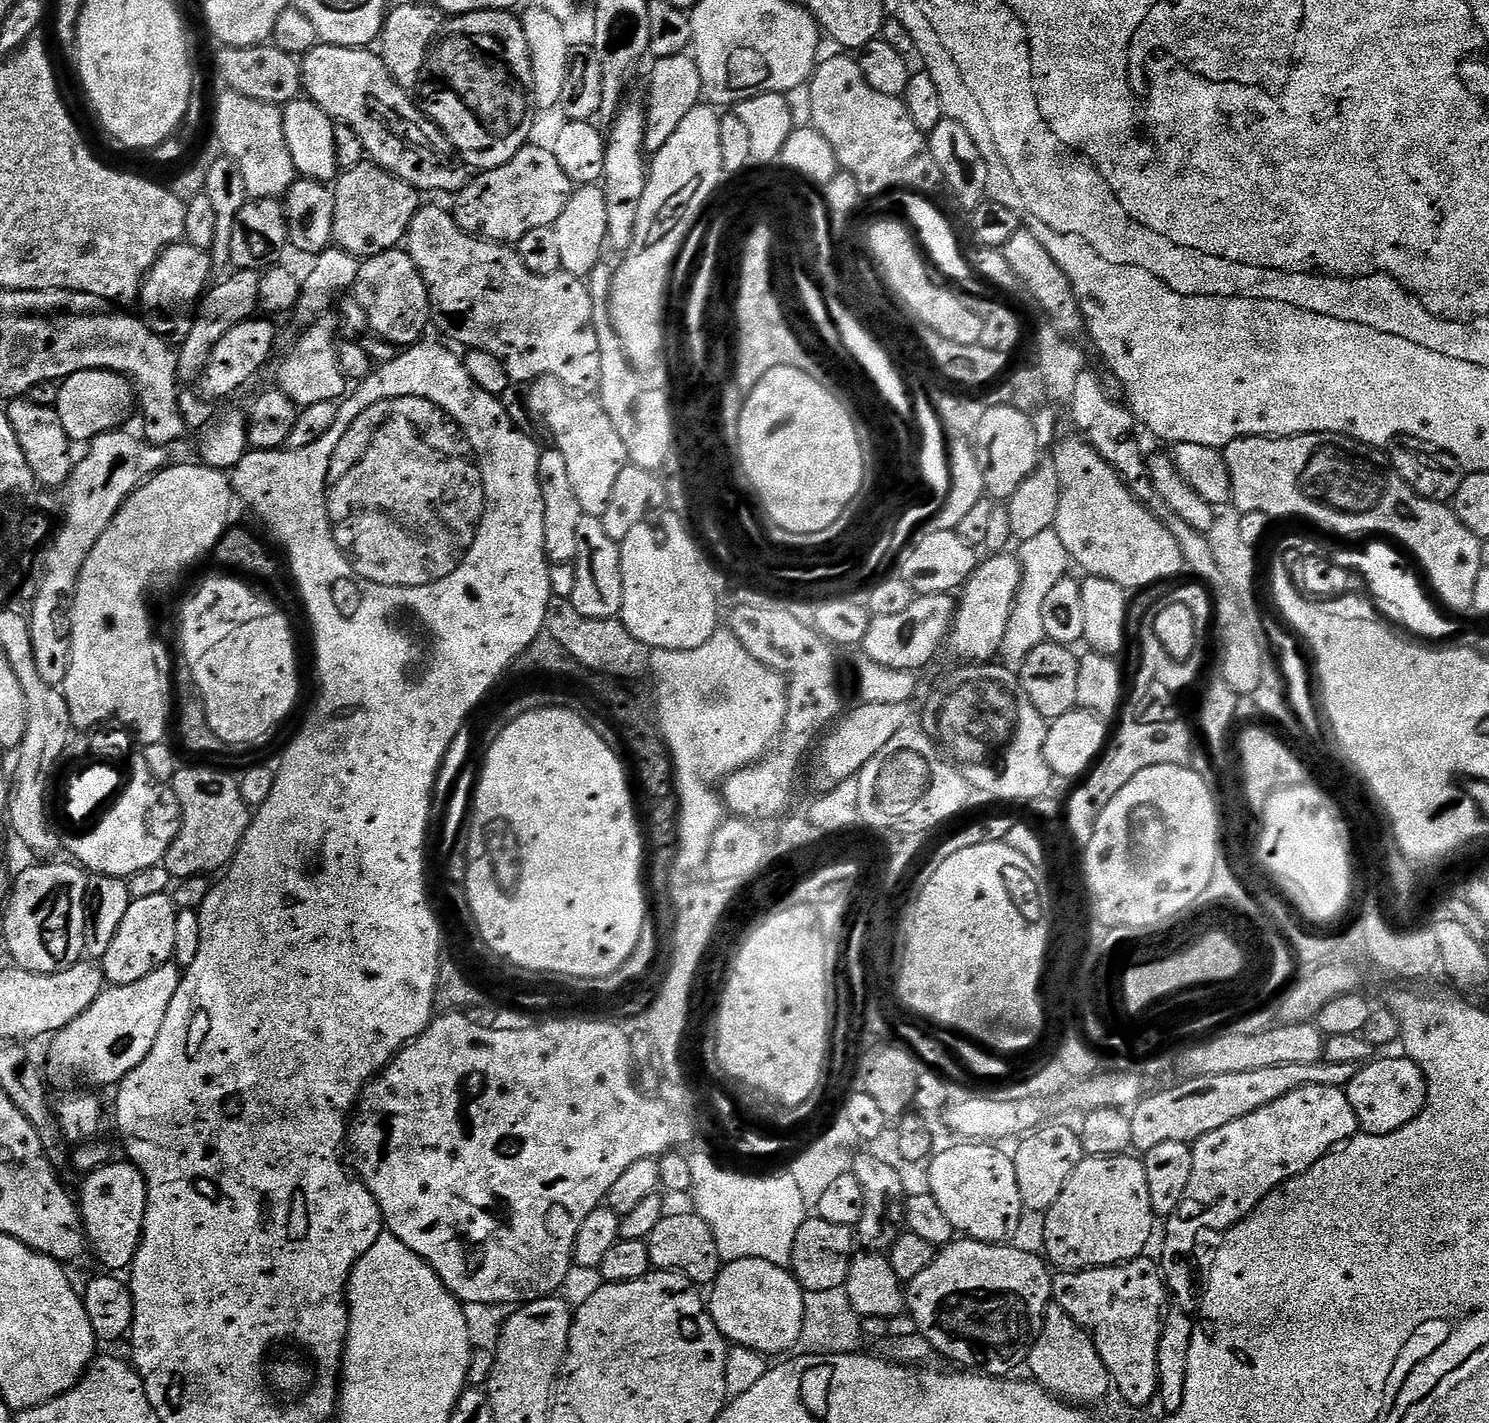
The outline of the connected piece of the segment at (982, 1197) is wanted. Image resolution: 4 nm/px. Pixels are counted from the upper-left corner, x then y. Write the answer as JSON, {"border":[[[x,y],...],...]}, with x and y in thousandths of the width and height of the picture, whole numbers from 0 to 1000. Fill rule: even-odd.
{"border":[[[642,803],[640,807],[634,807],[628,810],[623,816],[622,822],[623,821],[623,835],[623,837],[627,842],[627,845],[630,845],[630,848],[633,850],[633,853],[635,853],[635,856],[638,856],[638,862],[642,863],[643,866],[647,867],[651,871],[659,871],[663,874],[673,874],[679,872],[679,869],[682,869],[685,866],[685,854],[688,854],[689,850],[686,842],[684,839],[684,825],[682,824],[682,816],[679,812],[677,812],[674,810],[674,806],[670,805],[666,803]]]}

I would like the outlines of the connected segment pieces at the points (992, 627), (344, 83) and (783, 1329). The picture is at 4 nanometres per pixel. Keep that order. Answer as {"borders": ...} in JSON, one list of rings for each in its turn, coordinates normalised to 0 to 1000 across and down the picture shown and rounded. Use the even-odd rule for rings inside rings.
{"borders":[[[[666,389],[663,391],[664,394],[662,396],[661,394],[656,396],[655,402],[647,410],[647,414],[644,417],[642,435],[639,436],[638,445],[638,455],[639,453],[639,458],[645,463],[645,465],[664,465],[671,459],[672,452],[676,446],[676,440],[685,414],[685,394],[682,390],[677,390]]],[[[214,30],[201,42],[201,51],[204,58],[203,67],[218,77],[226,87],[235,89],[235,91],[238,91],[238,94],[243,97],[243,103],[249,115],[259,118],[262,122],[265,122],[268,126],[285,136],[287,135],[306,136],[312,133],[316,126],[316,121],[312,113],[309,112],[304,100],[298,96],[298,92],[285,81],[279,70],[276,70],[274,68],[276,67],[275,63],[265,58],[262,49],[259,49],[258,41],[252,36]]],[[[512,884],[490,885],[484,890],[477,904],[475,923],[490,945],[503,947],[519,954],[538,944],[540,937],[541,909],[529,891],[523,891]]]]}

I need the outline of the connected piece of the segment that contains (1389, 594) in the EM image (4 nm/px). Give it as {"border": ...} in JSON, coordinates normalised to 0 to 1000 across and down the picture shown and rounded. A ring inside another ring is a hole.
{"border":[[[927,382],[929,382],[919,382],[917,385],[909,384],[906,387],[905,394],[908,394],[908,396],[911,396],[911,399],[916,399],[916,402],[919,402],[919,408],[921,408],[921,413],[924,413],[924,416],[927,416],[927,419],[929,419],[929,422],[935,422],[935,424],[938,424],[938,427],[940,427],[940,433],[943,433],[943,436],[946,436],[946,439],[948,439],[948,441],[951,441],[951,444],[962,444],[962,447],[967,447],[967,444],[972,444],[973,434],[966,427],[964,428],[962,425],[962,420],[958,415],[954,405],[953,404],[951,405],[946,400],[945,395],[937,388],[938,386],[934,382]]]}

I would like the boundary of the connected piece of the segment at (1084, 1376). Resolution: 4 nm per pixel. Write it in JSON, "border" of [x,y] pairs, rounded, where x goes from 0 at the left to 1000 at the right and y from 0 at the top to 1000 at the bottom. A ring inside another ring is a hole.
{"border":[[[708,915],[701,922],[700,935],[690,949],[689,961],[693,963],[692,967],[695,972],[699,973],[703,978],[721,988],[734,988],[743,980],[744,975],[745,978],[744,963],[732,937]]]}

